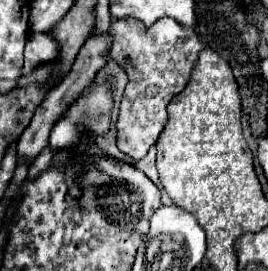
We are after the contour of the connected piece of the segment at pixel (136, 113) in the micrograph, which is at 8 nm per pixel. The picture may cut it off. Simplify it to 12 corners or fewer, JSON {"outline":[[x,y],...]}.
{"outline":[[169,17],[111,23],[105,59],[129,77],[117,147],[147,155],[203,43]]}

